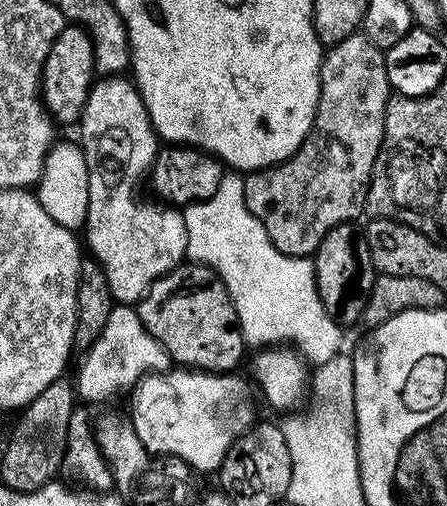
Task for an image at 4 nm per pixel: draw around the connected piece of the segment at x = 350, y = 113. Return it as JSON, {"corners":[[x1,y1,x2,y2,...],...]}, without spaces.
{"corners":[[363,32,351,33,342,43,331,46,320,62,320,98,316,118,306,139,285,161,269,169,253,169,244,177,246,207,266,231,270,243,287,257,312,257,334,227,355,222,366,207,360,201,368,194,368,180,385,131,385,109,390,86,384,62,385,50,379,49]]}

